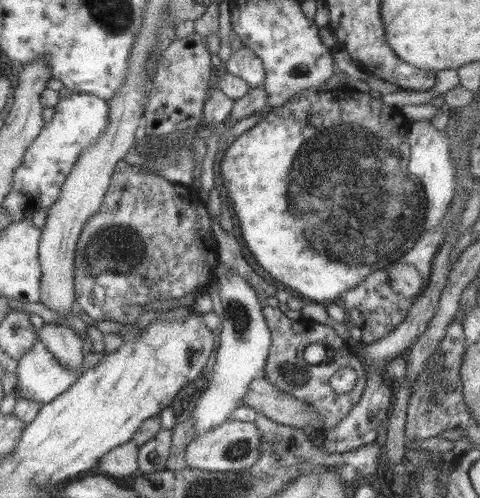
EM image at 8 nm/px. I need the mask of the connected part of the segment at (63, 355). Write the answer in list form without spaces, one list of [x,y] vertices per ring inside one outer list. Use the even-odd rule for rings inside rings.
[[[44,323],[38,329],[37,339],[69,370],[77,370],[83,364],[82,340],[72,329],[58,323]]]

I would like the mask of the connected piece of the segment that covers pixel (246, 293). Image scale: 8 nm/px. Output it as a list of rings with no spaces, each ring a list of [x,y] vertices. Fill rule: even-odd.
[[[230,267],[227,275],[218,279],[221,288],[219,288],[220,303],[222,306],[223,321],[221,321],[221,332],[219,332],[219,345],[217,352],[215,352],[215,364],[208,373],[207,389],[199,395],[195,400],[195,405],[190,412],[193,416],[193,437],[199,437],[205,434],[206,431],[212,430],[215,426],[223,424],[229,420],[229,414],[239,408],[243,404],[243,396],[247,392],[249,382],[255,376],[262,376],[263,366],[269,354],[269,344],[271,344],[271,337],[265,324],[265,317],[261,316],[261,308],[263,304],[259,303],[259,297],[253,290],[253,287],[239,277],[235,268]]]

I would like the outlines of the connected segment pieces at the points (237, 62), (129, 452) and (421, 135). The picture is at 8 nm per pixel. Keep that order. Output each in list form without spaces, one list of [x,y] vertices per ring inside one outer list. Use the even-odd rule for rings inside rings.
[[[243,46],[241,49],[231,53],[231,56],[222,66],[227,72],[243,79],[249,89],[261,87],[264,82],[264,68],[257,55]]]
[[[129,441],[111,448],[99,458],[96,468],[99,472],[112,477],[114,480],[127,477],[138,469],[136,462],[138,447],[135,442]]]
[[[428,120],[412,121],[406,132],[406,140],[410,146],[410,157],[407,172],[419,179],[425,193],[425,222],[422,234],[430,232],[439,225],[445,209],[453,199],[453,165],[449,159],[449,137],[443,131],[435,129]]]

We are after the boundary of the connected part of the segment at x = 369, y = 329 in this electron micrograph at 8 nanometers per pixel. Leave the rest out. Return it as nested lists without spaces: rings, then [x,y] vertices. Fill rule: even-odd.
[[[387,270],[371,271],[365,280],[357,286],[346,290],[343,294],[343,303],[352,324],[358,326],[361,331],[360,340],[364,342],[379,340],[383,335],[391,332],[406,316],[411,304],[415,300],[414,296],[403,296],[395,294],[389,286],[389,276]]]

